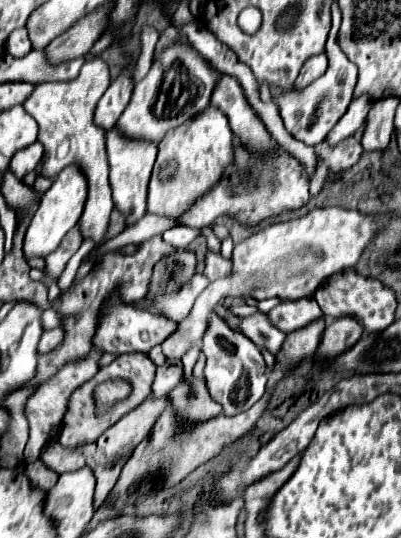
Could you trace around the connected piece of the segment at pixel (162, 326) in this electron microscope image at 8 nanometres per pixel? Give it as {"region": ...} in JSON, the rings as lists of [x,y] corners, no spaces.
{"region":[[[113,297],[111,305],[105,309],[105,313],[99,317],[99,327],[93,339],[93,345],[103,349],[105,353],[133,353],[133,351],[141,351],[141,353],[149,353],[155,345],[163,343],[171,333],[175,333],[177,323],[149,313],[145,309],[139,309],[135,305],[127,305],[121,303],[117,297]]]}

